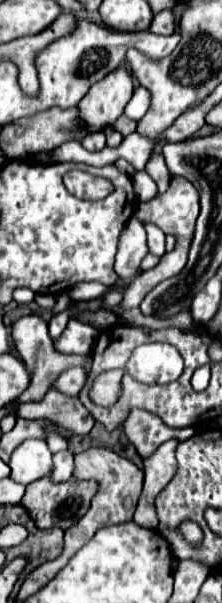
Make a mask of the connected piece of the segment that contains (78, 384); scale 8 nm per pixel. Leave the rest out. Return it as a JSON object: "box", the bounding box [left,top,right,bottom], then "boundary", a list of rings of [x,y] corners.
{"box":[54,368,86,396],"boundary":[[[68,368],[66,372],[60,374],[60,378],[54,382],[54,386],[64,394],[74,396],[74,394],[78,394],[82,390],[84,382],[86,382],[84,368]]]}

